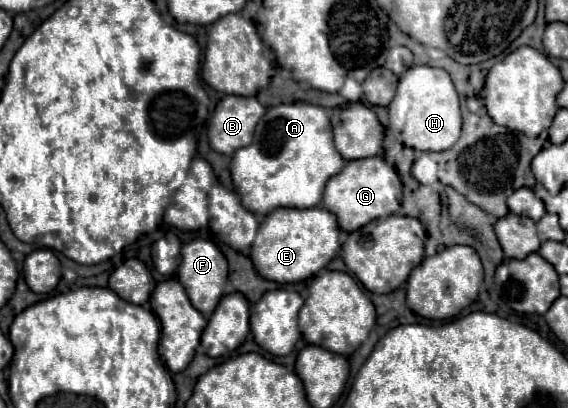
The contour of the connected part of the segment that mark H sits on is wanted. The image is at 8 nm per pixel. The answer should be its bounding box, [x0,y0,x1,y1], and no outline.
[389,66,461,152]

